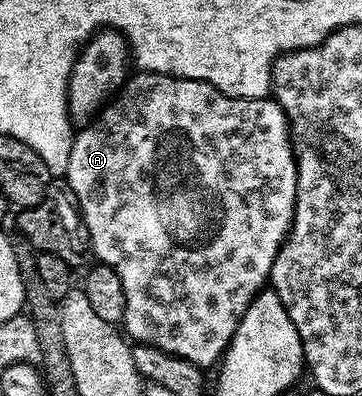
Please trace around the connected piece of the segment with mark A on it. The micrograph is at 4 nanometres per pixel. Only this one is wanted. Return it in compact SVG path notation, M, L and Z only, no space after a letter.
M155 71L137 74L131 74L117 94L90 120L90 124L75 134L64 179L65 182L70 182L69 194L81 214L82 222L86 224L86 234L97 262L107 263L109 267L116 269L120 285L124 285L125 334L134 343L147 343L156 349L164 349L203 369L209 369L210 366L213 368L226 354L226 346L232 341L248 305L267 286L278 251L290 233L296 205L298 172L290 122L286 120L285 113L273 97L237 99L220 93L215 87L199 79L181 79Z

